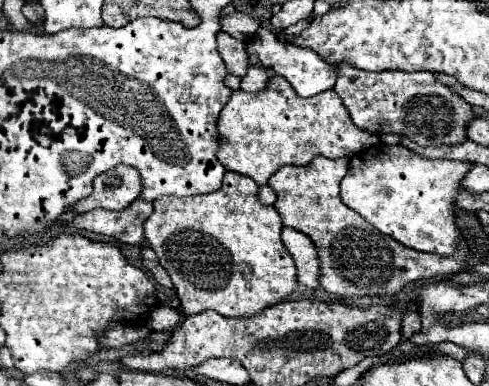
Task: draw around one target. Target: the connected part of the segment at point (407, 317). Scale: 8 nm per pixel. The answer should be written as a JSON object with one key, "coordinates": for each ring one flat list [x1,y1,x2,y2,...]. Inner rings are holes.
{"coordinates":[[408,310,404,314,404,320,402,320,402,340,408,340,412,334,420,332,422,324,420,324,420,316,416,310]]}

